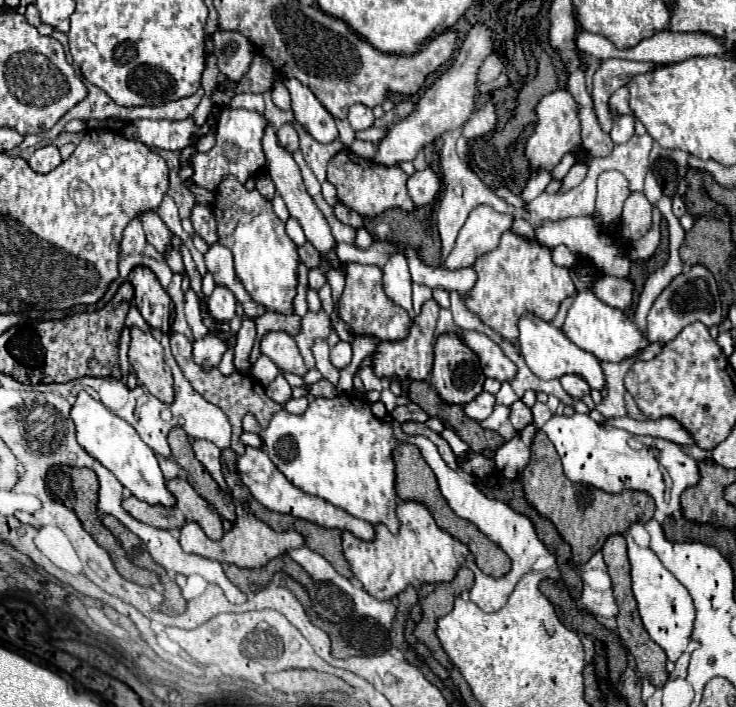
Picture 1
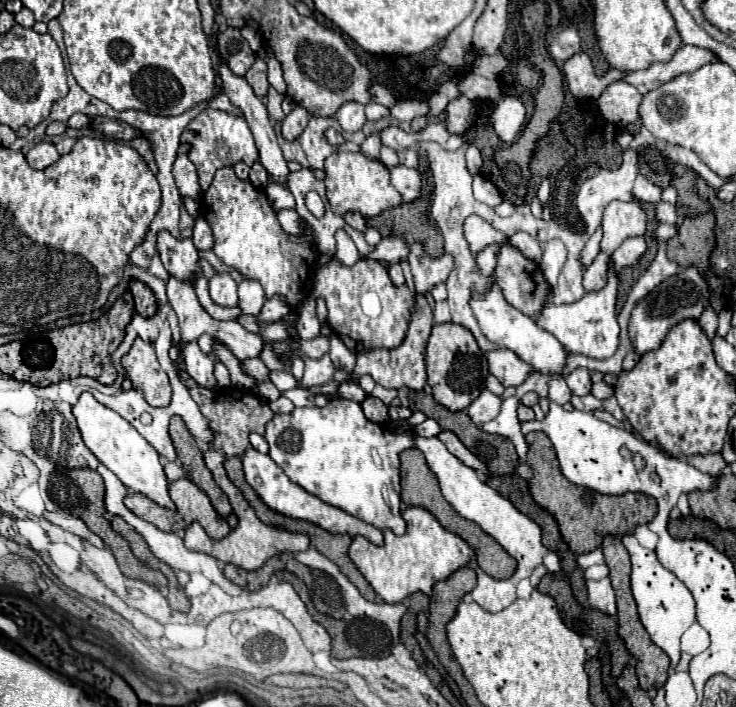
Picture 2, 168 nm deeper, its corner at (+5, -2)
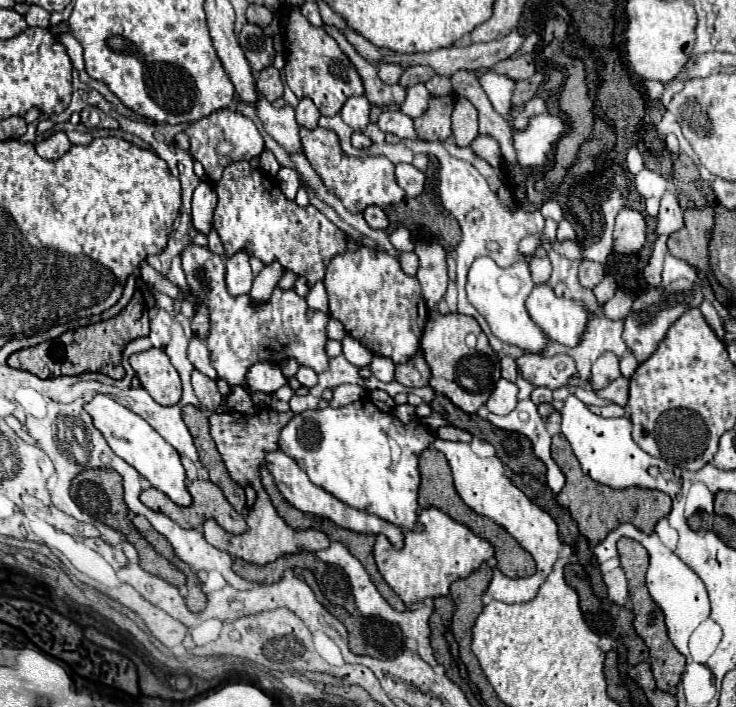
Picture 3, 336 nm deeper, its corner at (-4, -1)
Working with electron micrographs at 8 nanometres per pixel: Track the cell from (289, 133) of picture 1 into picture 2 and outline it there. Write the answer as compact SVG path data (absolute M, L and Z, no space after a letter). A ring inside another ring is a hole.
M296 106L296 108L282 120L282 136L284 136L284 140L288 140L288 142L296 140L296 138L302 134L302 130L306 128L308 118L310 118L310 114L308 114L302 106Z

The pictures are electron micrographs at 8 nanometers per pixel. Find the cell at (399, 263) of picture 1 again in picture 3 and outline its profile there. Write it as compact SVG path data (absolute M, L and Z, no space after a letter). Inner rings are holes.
M401 253L401 255L399 255L399 263L401 263L401 267L403 267L403 271L405 271L407 275L413 277L413 275L417 273L419 259L417 259L415 253Z

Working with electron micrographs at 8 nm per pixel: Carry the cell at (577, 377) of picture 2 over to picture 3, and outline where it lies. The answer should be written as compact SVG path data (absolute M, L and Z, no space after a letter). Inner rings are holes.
M603 353L603 357L599 357L591 369L589 385L593 389L603 389L611 381L615 381L619 375L621 375L619 373L619 357L615 357L613 353Z

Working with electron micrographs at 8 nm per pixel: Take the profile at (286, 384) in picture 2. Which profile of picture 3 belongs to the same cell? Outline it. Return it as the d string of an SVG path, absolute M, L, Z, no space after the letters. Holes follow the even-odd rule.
M301 367L295 377L297 377L297 381L299 381L301 385L305 385L305 387L313 387L313 385L317 383L317 373L315 373L313 369L307 369L307 367Z

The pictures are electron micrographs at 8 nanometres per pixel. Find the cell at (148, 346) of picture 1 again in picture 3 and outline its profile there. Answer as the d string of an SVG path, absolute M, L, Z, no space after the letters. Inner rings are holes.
M149 349L131 355L131 367L135 369L141 385L159 405L175 405L181 399L181 379L171 365L163 349Z

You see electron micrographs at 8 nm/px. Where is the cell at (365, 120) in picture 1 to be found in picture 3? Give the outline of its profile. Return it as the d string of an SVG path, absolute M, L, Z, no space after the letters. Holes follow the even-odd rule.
M349 97L341 109L341 117L355 131L365 129L369 123L369 101L365 97Z

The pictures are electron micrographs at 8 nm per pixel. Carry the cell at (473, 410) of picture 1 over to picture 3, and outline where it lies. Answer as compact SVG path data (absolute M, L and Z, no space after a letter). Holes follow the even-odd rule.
M499 379L495 391L491 393L491 397L487 401L487 409L497 415L511 413L517 405L517 393L519 393L519 387L513 381Z

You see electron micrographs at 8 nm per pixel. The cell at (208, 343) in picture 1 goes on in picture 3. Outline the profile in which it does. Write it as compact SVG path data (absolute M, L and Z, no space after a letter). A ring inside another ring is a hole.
M193 337L191 343L189 343L189 361L195 365L197 371L201 371L203 375L211 377L211 379L217 379L217 373L215 369L211 367L211 353L207 349L207 345L199 339L199 337Z

